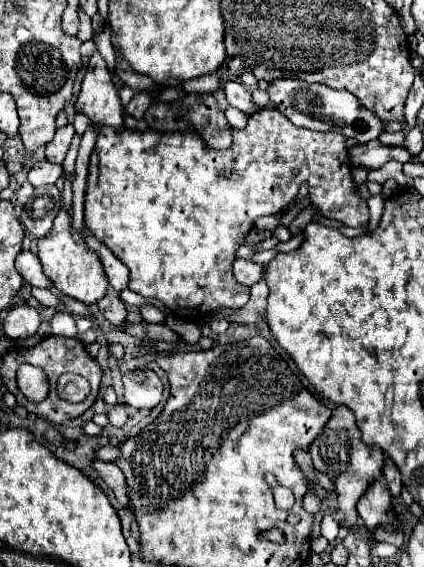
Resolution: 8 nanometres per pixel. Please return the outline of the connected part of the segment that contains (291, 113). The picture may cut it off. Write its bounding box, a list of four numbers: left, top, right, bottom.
[269,79,383,143]

